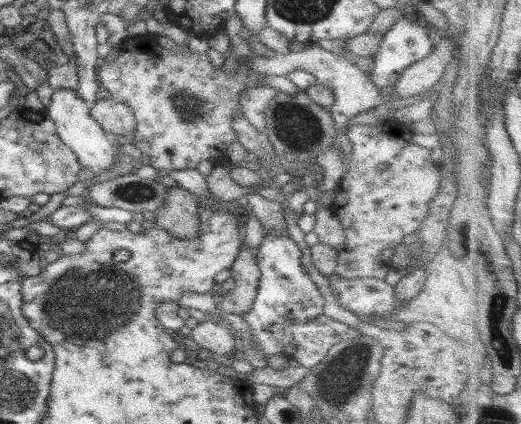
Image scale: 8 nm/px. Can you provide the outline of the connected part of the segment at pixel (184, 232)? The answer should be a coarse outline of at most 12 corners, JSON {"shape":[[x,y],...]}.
{"shape":[[173,183],[154,222],[178,239],[198,237],[199,196]]}

